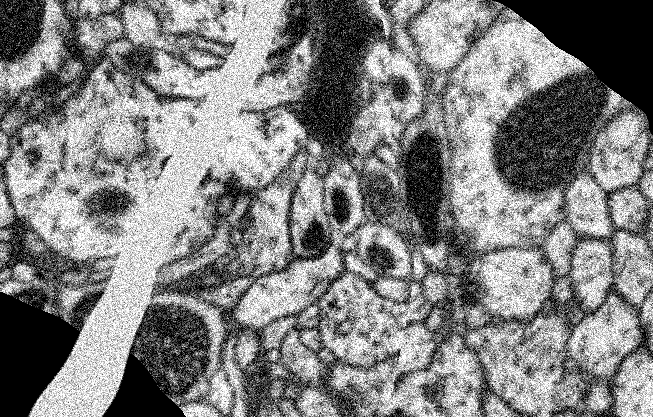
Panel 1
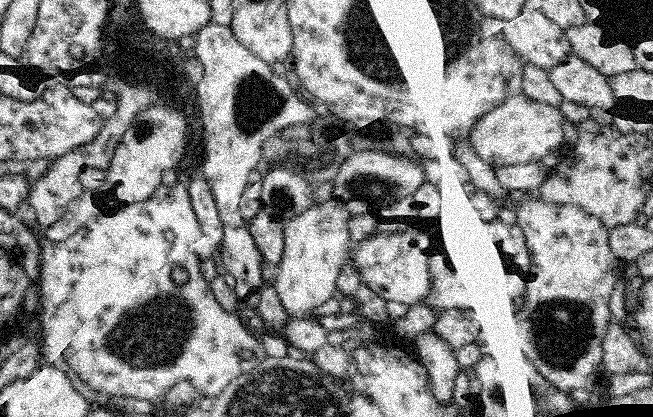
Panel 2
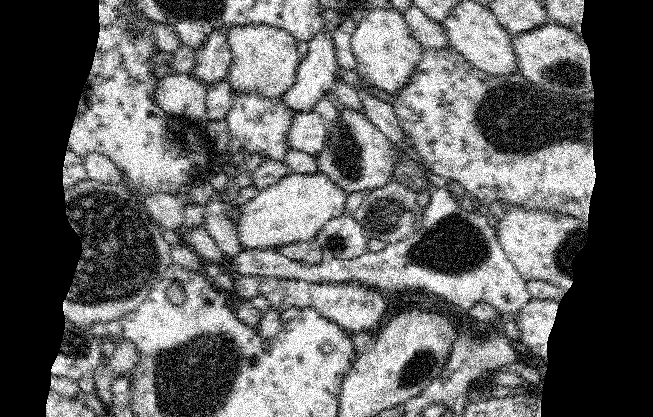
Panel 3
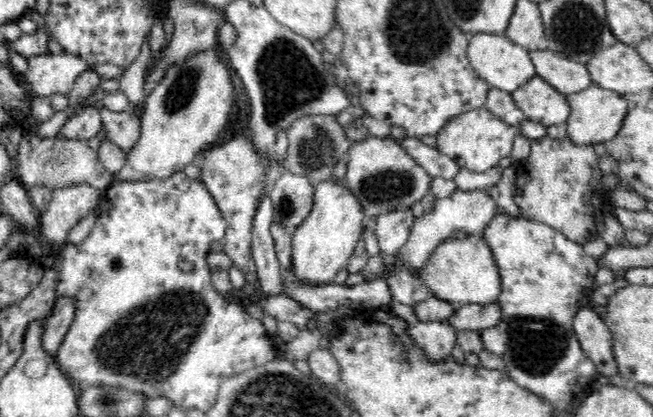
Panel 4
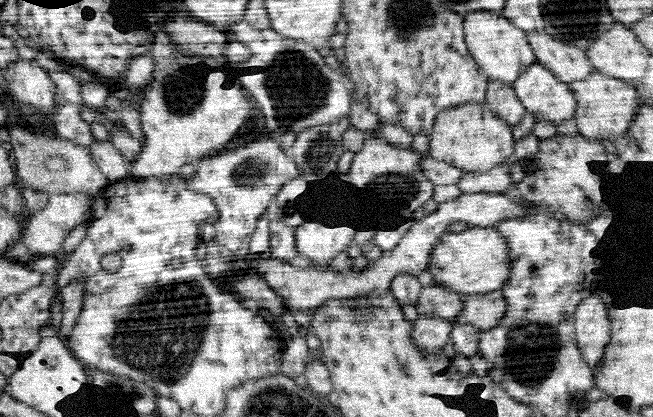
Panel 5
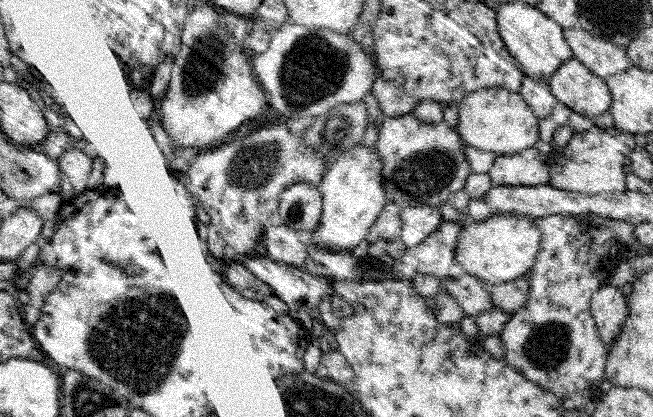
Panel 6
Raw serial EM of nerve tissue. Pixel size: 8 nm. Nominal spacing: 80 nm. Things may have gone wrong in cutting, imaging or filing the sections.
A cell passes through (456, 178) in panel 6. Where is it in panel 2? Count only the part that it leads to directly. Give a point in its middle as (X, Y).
(374, 181)

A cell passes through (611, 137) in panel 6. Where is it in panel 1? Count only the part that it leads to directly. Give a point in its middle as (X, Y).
(526, 368)

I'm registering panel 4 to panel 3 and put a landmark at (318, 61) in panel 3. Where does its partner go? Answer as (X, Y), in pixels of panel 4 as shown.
(462, 214)

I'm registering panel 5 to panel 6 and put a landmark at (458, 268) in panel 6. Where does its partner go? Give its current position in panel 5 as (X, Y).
(433, 274)

